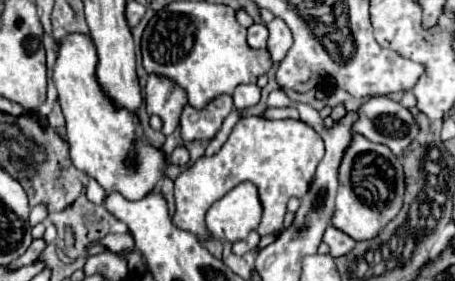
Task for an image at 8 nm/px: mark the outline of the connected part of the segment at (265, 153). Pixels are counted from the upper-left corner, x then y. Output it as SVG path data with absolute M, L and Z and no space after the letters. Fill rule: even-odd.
M244 117L236 123L230 137L222 149L210 157L200 157L194 165L184 169L174 181L176 215L174 225L198 235L206 235L204 215L210 205L224 197L236 185L250 181L258 189L262 203L260 237L282 231L282 221L286 215L286 203L290 197L302 197L312 183L316 165L324 155L322 137L300 119L268 121L260 117Z

